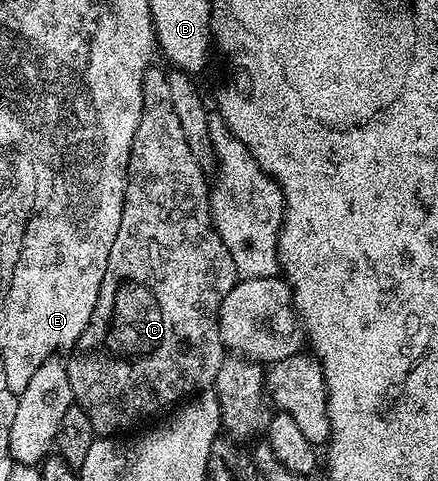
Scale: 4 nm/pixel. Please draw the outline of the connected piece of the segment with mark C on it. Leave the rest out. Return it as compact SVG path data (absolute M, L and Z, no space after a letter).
M158 64L148 66L143 81L143 103L141 104L141 124L137 124L137 136L133 136L133 148L127 165L127 187L123 197L121 212L121 228L117 228L117 240L113 240L113 248L109 248L109 264L105 268L105 276L101 280L101 292L97 296L97 304L93 308L93 316L79 337L76 352L67 362L69 384L73 388L75 402L87 413L93 424L96 435L115 436L127 432L130 426L138 424L142 418L163 410L166 406L174 407L182 403L188 396L196 392L206 391L214 387L217 372L221 372L221 364L225 357L223 338L219 335L219 309L223 297L232 290L237 281L233 256L229 248L221 240L221 236L211 224L211 204L209 201L209 178L199 162L189 150L189 140L185 140L185 131L181 128L181 119L173 109L173 96L169 93L168 71L162 70Z

